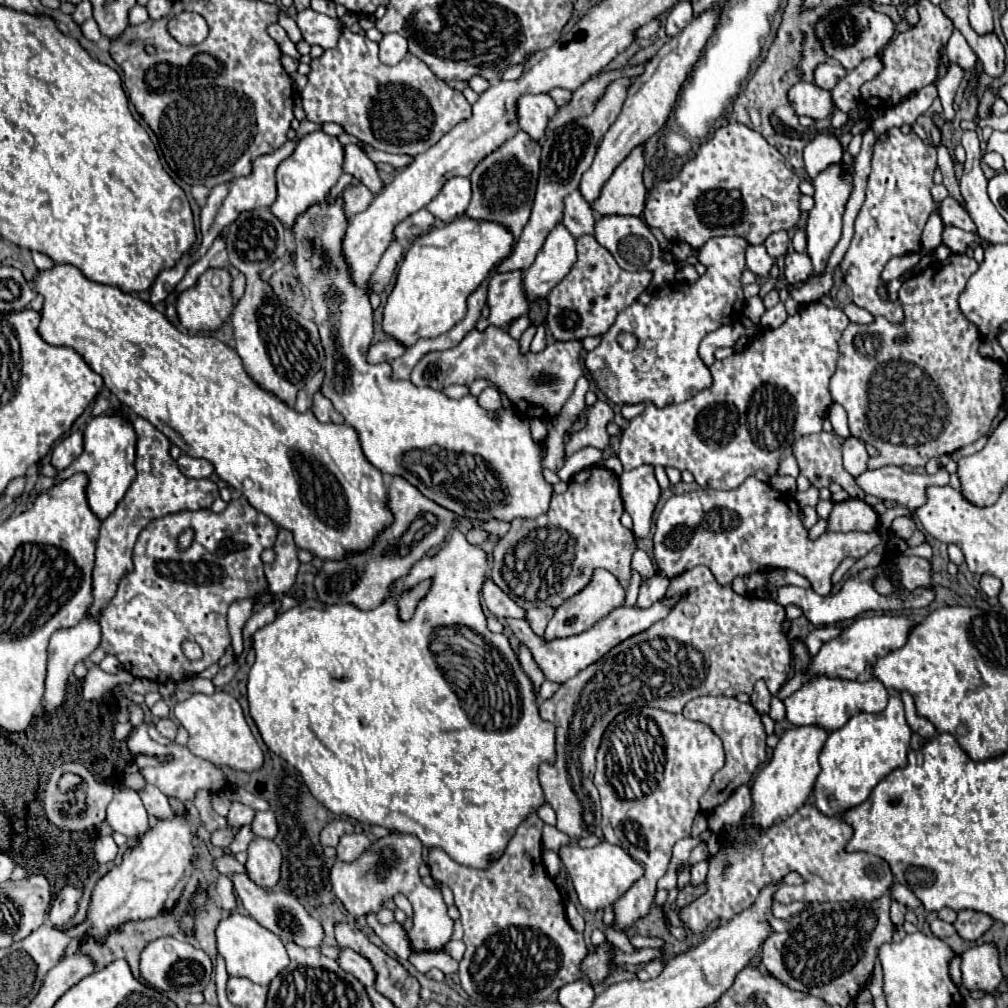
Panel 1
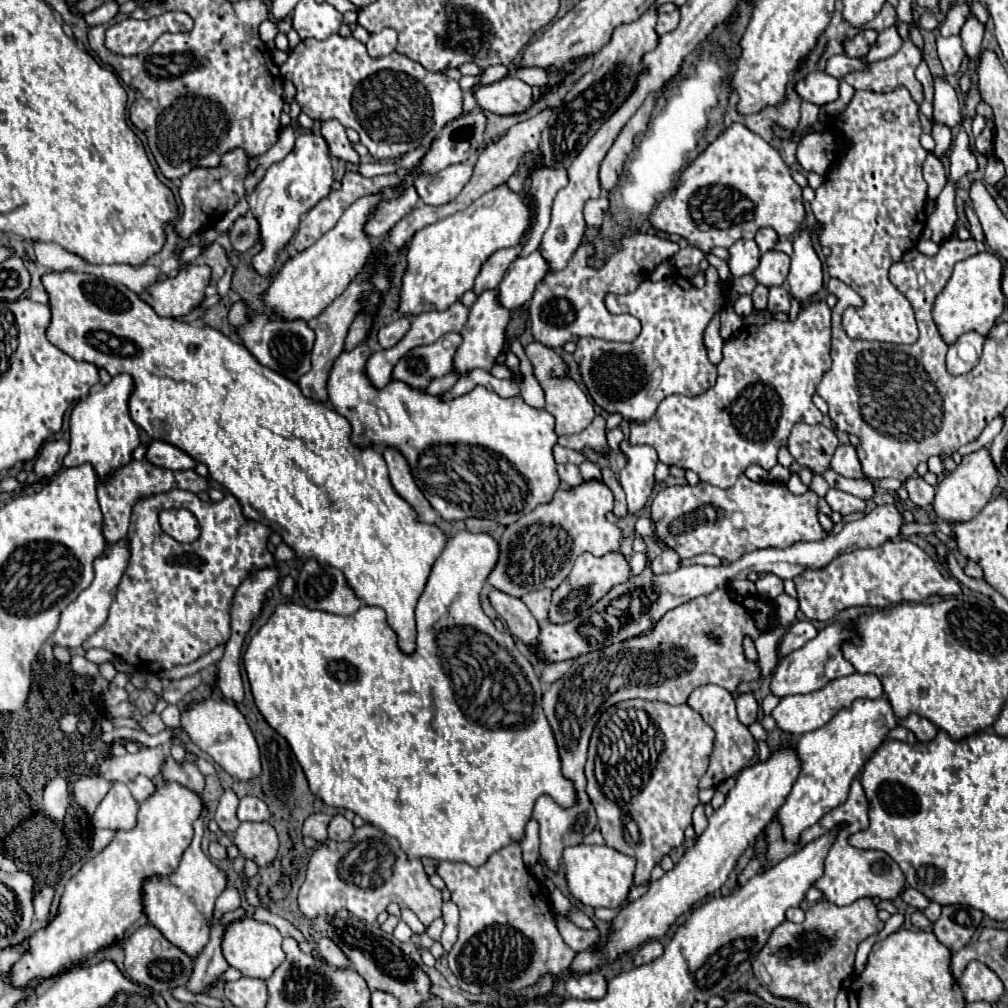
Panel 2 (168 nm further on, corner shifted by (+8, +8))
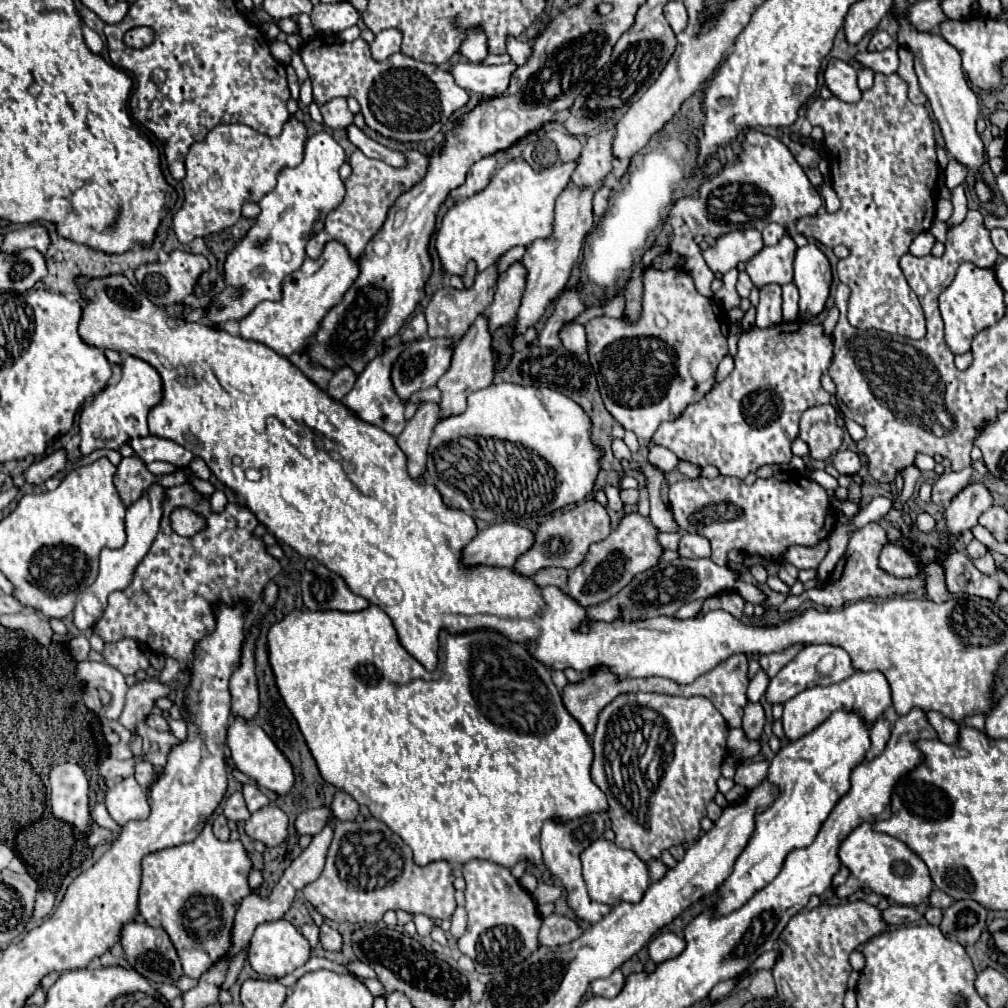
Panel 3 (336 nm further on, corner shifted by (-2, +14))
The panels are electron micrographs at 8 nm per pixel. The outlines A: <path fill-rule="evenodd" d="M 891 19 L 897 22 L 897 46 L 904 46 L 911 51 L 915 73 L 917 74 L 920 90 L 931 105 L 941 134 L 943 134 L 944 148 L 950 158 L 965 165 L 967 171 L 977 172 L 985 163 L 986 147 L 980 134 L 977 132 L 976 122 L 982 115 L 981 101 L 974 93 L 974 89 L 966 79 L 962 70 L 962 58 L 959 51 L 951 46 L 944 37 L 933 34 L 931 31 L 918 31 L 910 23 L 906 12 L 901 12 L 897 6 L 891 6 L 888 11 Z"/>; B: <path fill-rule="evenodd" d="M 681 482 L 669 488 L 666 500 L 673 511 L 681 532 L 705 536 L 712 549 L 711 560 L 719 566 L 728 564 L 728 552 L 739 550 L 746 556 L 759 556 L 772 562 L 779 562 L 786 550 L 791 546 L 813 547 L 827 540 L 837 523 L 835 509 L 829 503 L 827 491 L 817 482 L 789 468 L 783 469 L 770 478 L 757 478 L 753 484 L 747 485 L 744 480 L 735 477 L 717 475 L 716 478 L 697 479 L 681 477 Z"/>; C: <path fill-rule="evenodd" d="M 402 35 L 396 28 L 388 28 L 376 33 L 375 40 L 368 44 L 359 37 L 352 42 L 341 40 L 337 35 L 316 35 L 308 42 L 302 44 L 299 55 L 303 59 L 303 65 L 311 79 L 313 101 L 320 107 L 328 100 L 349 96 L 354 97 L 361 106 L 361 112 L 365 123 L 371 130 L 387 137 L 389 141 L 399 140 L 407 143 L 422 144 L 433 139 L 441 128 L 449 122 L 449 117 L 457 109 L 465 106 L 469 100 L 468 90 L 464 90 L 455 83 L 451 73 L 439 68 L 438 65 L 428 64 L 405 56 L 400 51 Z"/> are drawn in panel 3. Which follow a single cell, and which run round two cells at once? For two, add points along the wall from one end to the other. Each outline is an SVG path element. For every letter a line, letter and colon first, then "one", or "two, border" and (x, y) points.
A: one
B: one
C: two, border (370, 45), (370, 54), (377, 61), (399, 51)

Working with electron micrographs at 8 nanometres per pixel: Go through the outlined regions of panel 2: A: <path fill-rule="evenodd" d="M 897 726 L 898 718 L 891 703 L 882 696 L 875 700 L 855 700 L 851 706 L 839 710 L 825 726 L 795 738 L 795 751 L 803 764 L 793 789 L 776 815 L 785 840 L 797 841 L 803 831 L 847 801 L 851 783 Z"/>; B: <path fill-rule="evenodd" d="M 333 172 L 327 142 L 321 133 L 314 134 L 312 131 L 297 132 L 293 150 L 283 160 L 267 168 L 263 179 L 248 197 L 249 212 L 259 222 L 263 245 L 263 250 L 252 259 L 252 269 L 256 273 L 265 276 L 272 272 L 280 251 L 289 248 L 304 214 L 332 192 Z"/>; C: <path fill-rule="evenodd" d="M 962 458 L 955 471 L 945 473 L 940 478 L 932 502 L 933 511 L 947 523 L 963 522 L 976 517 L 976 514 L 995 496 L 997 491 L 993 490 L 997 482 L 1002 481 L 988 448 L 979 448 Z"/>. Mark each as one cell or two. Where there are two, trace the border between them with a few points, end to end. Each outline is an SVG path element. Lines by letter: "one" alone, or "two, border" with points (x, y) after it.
A: one
B: one
C: one

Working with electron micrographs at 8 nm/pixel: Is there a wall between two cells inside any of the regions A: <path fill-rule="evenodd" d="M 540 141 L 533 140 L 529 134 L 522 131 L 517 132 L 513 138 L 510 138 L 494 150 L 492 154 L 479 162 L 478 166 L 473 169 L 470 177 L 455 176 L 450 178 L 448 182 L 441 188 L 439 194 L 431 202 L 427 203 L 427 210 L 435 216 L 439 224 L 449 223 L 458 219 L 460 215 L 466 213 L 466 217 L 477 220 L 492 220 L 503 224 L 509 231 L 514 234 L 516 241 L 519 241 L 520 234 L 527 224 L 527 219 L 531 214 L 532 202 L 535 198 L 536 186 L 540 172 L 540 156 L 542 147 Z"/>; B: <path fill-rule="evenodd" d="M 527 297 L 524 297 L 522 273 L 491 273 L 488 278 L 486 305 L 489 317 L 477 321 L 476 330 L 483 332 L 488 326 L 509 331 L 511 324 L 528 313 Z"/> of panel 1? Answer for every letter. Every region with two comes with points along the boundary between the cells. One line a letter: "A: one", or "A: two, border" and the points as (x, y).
A: two, border (470, 177), (471, 196), (466, 212)
B: one

